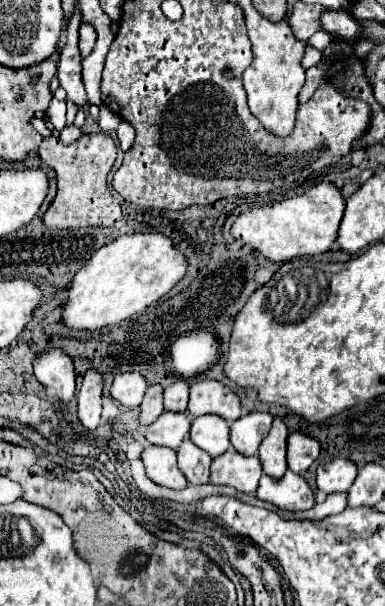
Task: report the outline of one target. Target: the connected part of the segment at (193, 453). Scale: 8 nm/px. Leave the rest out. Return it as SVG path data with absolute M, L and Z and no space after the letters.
M185 439L181 443L181 447L177 449L177 459L181 473L191 485L203 485L209 481L211 457L201 447L191 443L191 439Z

